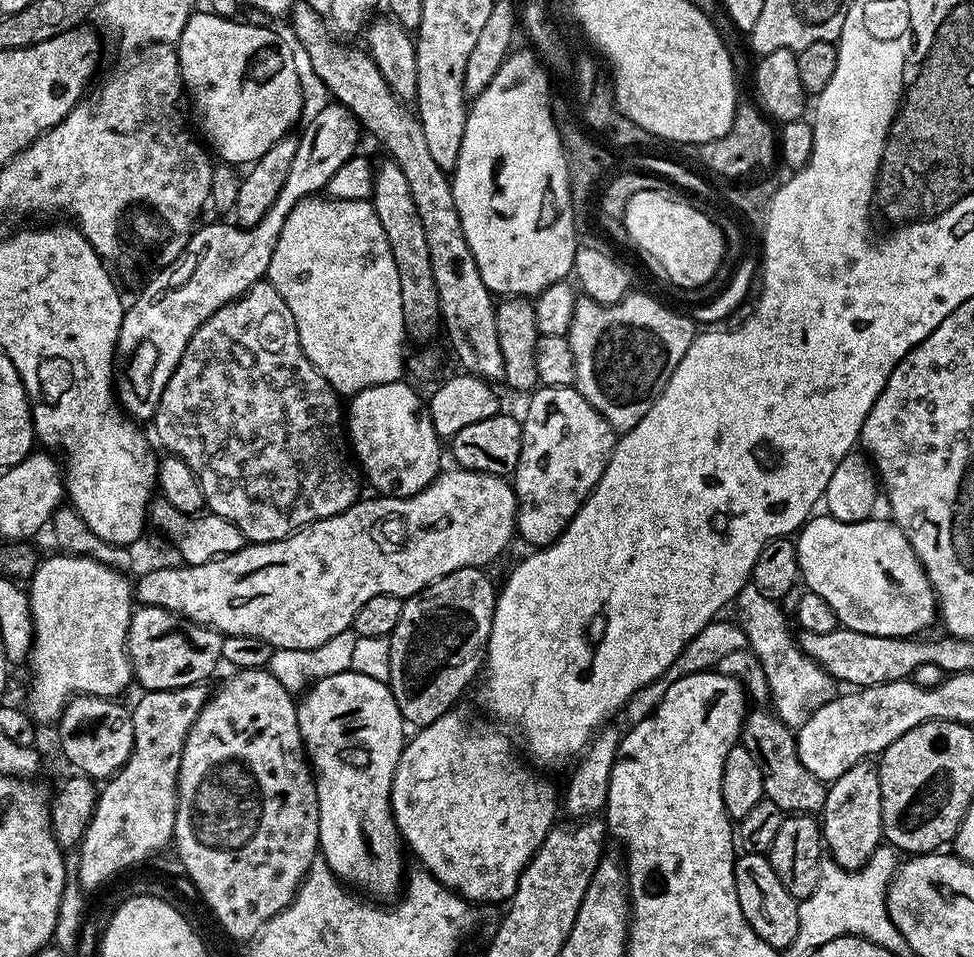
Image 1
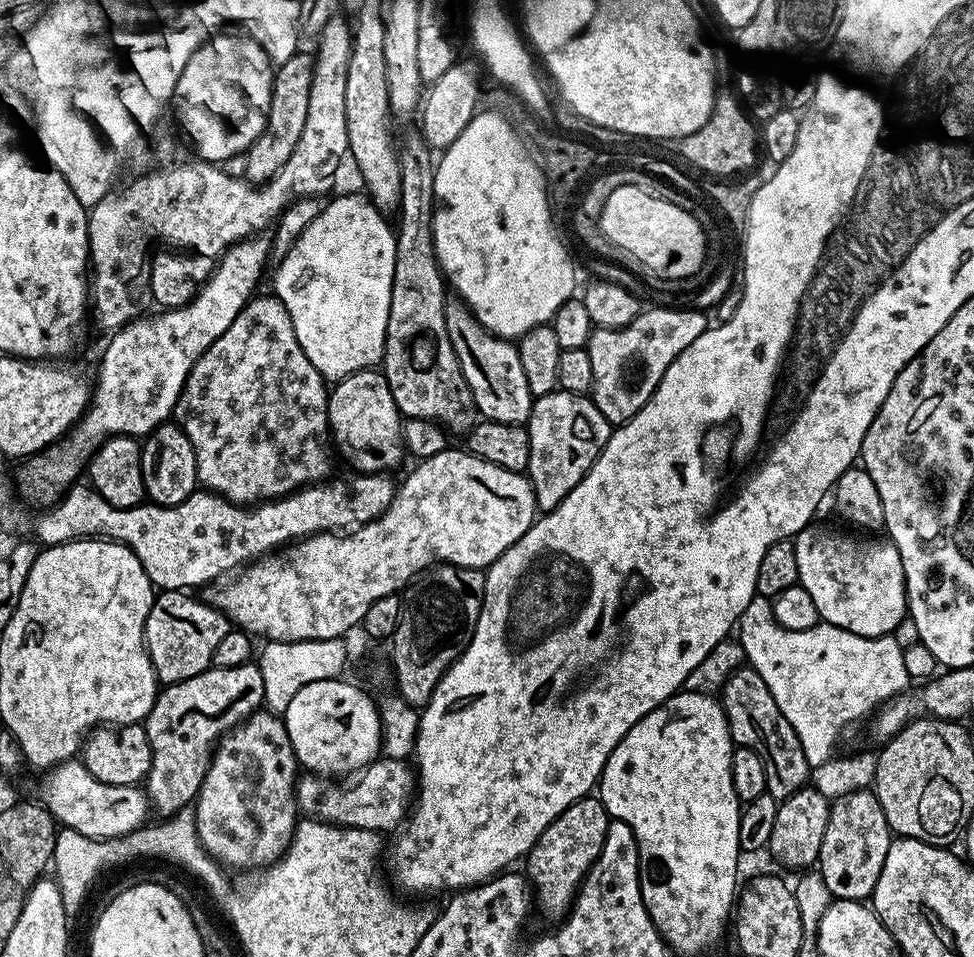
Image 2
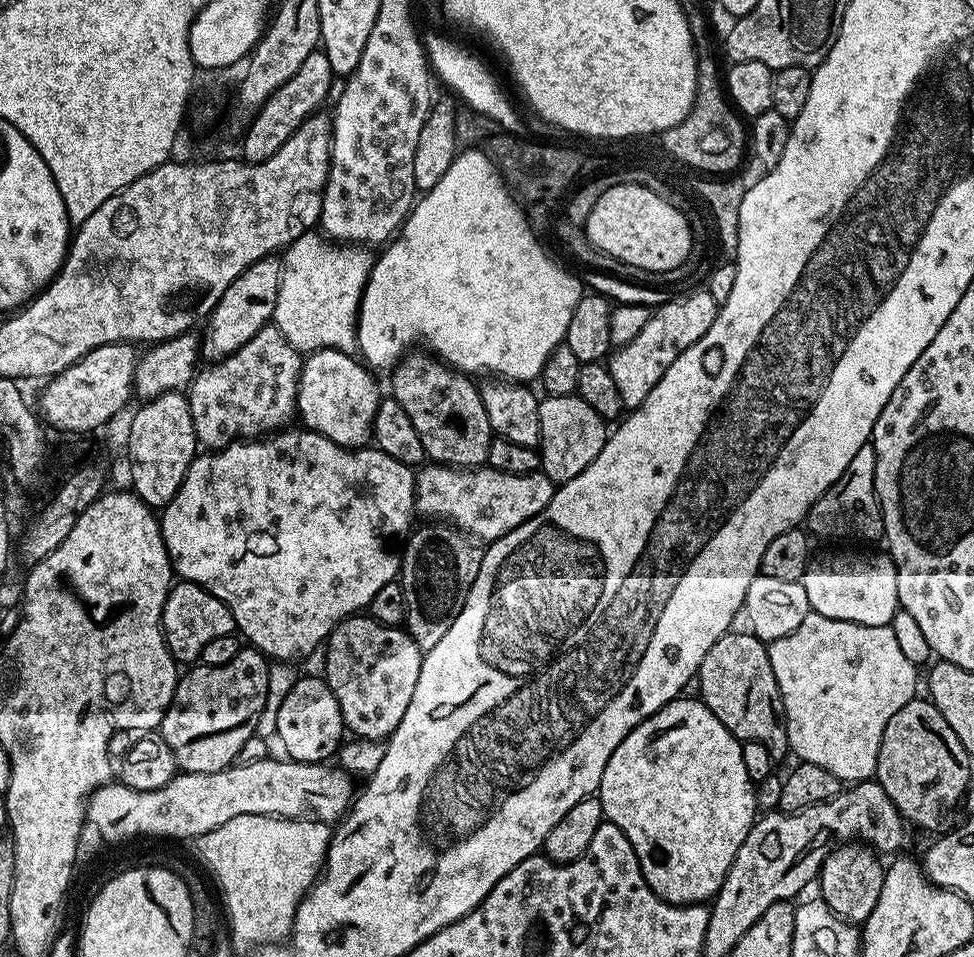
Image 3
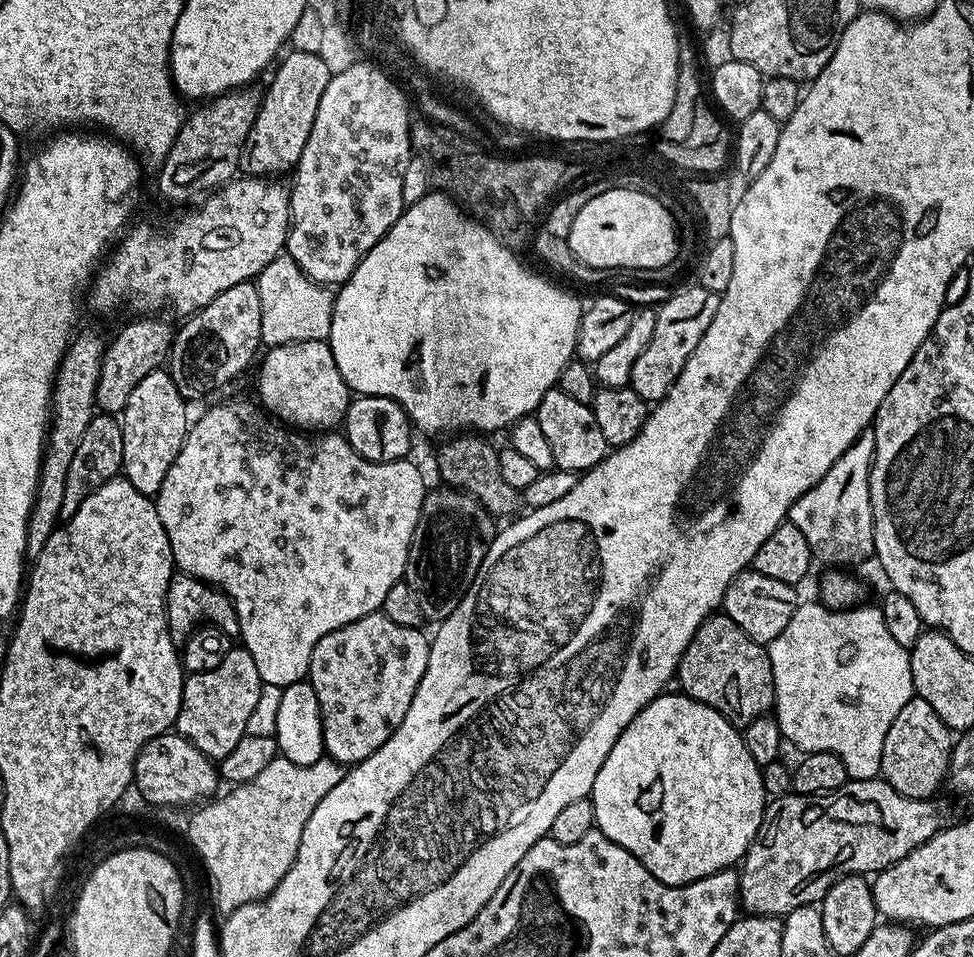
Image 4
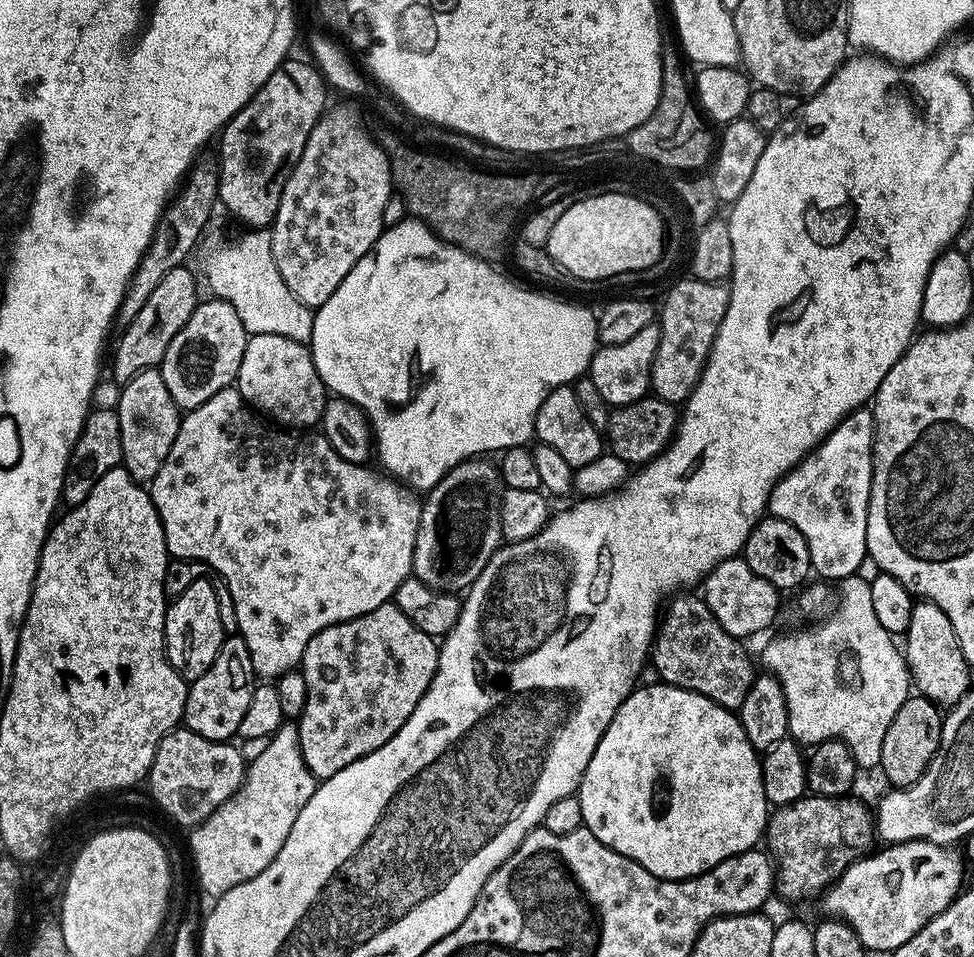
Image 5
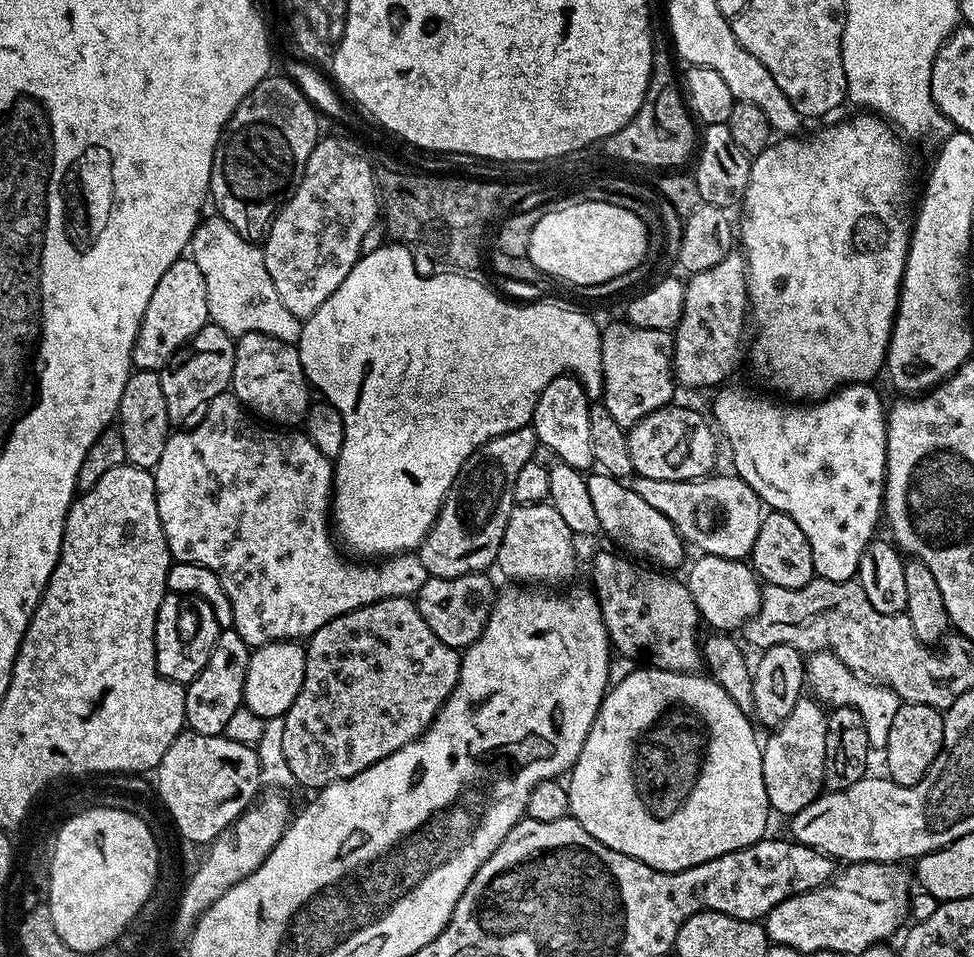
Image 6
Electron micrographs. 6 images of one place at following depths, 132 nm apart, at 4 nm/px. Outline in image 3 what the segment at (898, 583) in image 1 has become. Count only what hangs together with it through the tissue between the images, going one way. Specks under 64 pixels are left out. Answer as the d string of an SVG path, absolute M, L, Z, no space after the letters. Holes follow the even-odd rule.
M840 552L837 556L826 557L821 564L813 563L802 581L809 609L826 618L862 626L891 624L900 608L898 574L891 556L880 552L869 556L864 552Z

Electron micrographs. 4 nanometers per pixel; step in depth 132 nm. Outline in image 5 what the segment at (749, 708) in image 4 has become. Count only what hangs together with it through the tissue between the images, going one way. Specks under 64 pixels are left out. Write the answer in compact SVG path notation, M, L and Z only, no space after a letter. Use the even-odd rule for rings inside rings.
M692 594L677 595L667 605L658 624L650 663L658 668L663 683L702 694L723 708L739 709L758 675L757 669L752 669L752 660L740 645L743 643L720 625L706 601L699 595L688 595Z

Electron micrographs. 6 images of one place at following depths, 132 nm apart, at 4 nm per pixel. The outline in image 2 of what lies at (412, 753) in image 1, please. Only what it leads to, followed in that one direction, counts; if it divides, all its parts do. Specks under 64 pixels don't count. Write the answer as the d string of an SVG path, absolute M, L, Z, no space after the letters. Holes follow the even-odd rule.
M384 756L360 769L355 779L301 775L294 785L294 799L297 809L305 817L319 818L333 826L392 834L405 823L409 815L414 800L414 772L408 760Z

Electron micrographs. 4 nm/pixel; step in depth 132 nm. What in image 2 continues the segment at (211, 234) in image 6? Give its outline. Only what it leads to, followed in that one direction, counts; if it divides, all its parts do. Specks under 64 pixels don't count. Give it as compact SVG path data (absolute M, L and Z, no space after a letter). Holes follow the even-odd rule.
M340 196L337 200L329 199L324 205L322 214L302 230L302 234L292 243L290 250L278 261L276 267L276 288L274 295L286 306L286 314L290 314L290 322L294 322L294 334L298 338L298 346L310 358L310 362L320 371L320 375L329 381L343 380L344 377L363 372L379 365L384 359L384 343L386 342L386 322L390 318L390 290L394 286L394 258L396 257L396 232L387 224L385 213L372 205L372 201L360 196Z

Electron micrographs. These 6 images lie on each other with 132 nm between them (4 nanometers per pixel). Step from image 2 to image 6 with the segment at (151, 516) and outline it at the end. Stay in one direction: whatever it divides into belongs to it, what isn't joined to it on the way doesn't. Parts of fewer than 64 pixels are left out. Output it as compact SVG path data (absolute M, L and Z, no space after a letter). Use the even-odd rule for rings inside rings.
M231 391L223 392L222 395L213 398L206 405L206 411L203 415L192 426L193 428L189 432L173 431L169 435L166 450L162 450L162 458L158 458L156 463L154 475L156 477L158 518L162 522L162 530L168 543L168 553L171 554L173 561L201 564L210 570L214 570L214 574L218 574L218 578L222 582L222 590L226 590L226 598L230 598L232 628L253 649L260 648L264 644L273 644L276 640L303 641L305 638L314 635L322 626L326 626L326 622L330 622L347 612L358 610L363 604L373 604L379 600L394 598L395 596L415 597L417 590L427 582L428 571L426 566L422 566L420 557L416 554L389 556L381 559L377 563L380 564L377 568L372 565L375 564L372 562L347 564L340 557L341 549L330 531L334 464L329 456L322 454L322 450L318 450L318 446L314 446L314 442L310 442L310 438L303 430L285 430L283 427L269 426L267 423L253 418Z

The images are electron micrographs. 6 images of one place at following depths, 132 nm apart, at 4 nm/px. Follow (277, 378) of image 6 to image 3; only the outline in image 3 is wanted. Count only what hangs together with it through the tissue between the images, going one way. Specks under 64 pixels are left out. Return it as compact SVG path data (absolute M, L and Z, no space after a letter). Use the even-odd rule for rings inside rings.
M320 348L303 357L300 365L300 381L296 395L296 410L299 419L304 419L303 427L309 432L317 432L330 442L343 448L365 447L372 440L372 423L382 399L380 388L376 385L373 373L355 355L339 352L336 348Z

